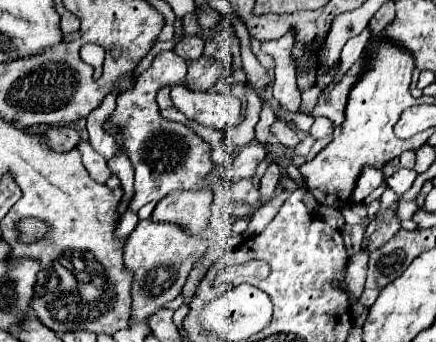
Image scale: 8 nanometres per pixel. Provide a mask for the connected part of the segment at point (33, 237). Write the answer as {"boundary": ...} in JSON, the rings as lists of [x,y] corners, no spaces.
{"boundary":[[[22,219],[18,221],[18,233],[22,243],[36,243],[38,239],[44,239],[50,231],[48,223],[42,223],[40,219]]]}

